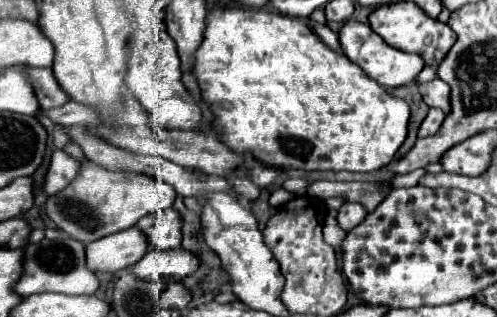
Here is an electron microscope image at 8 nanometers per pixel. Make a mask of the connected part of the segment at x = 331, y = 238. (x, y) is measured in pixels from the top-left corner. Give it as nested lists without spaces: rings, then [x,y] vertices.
[[[327,209],[327,215],[322,230],[325,242],[335,249],[339,249],[347,234],[338,226],[336,220],[337,214],[338,211]]]

